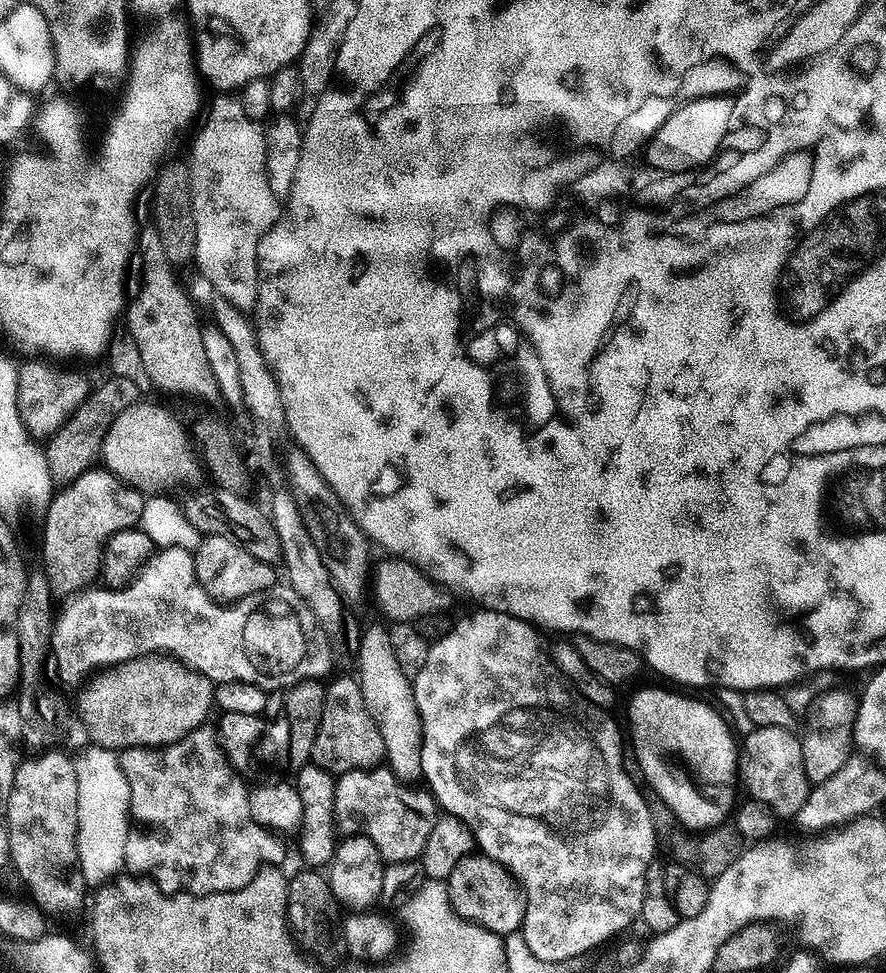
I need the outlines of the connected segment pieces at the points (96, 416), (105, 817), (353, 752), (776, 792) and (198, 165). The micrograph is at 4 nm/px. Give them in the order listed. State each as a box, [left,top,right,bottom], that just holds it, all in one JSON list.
[[46,375,141,486],[74,743,130,886],[311,675,386,774],[738,728,810,817],[186,94,282,314]]

